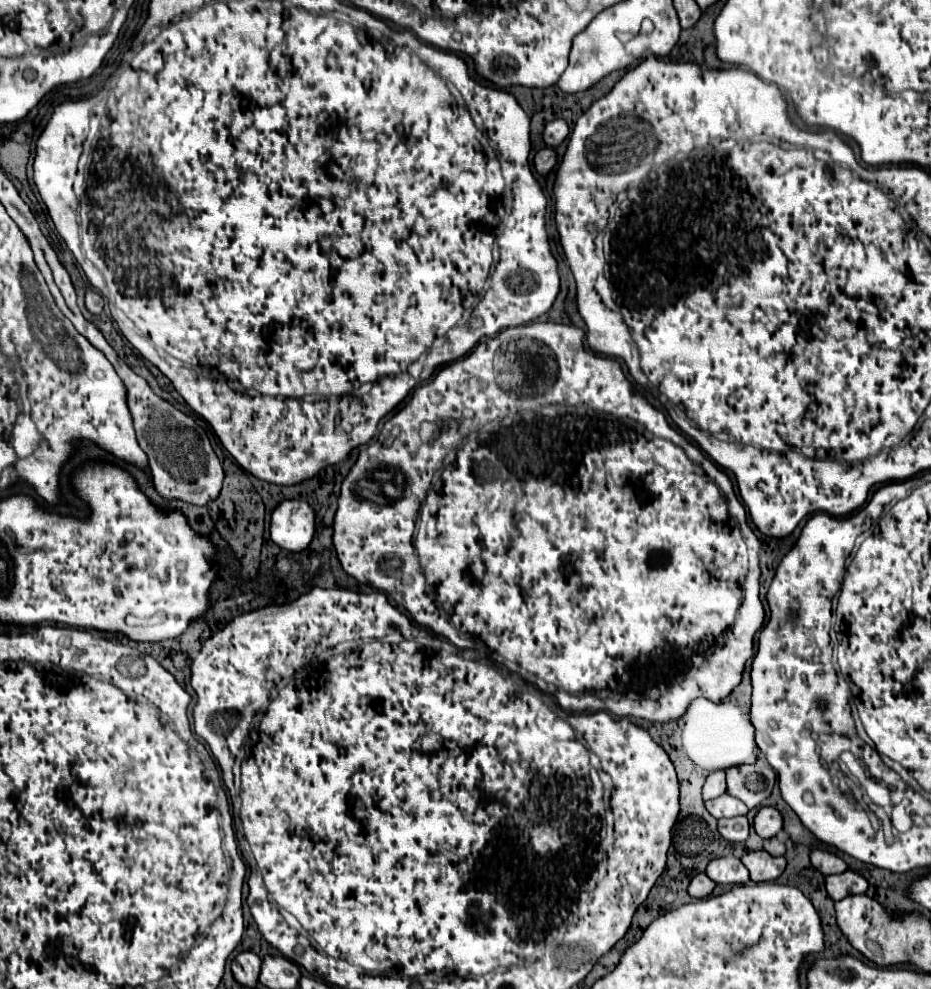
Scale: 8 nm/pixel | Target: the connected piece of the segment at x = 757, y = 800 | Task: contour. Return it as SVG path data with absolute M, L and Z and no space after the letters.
M737 765L727 769L727 793L741 799L749 809L761 805L773 791L775 773L771 767L755 769L753 765Z

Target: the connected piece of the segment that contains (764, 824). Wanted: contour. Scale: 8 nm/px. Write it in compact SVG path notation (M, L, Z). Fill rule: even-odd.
M761 807L755 815L753 825L761 839L769 839L783 829L783 817L775 807Z

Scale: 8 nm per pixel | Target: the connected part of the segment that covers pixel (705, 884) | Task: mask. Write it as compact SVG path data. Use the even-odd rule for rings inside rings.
M699 873L691 879L691 885L689 885L689 895L695 897L695 899L705 899L713 893L715 889L715 881L711 881L705 873Z

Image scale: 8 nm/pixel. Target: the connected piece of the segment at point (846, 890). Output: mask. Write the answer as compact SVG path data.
M845 871L841 875L829 875L825 879L825 887L829 897L833 897L835 901L845 899L847 895L855 895L855 893L865 893L869 889L869 883L863 875L855 873L855 871Z

